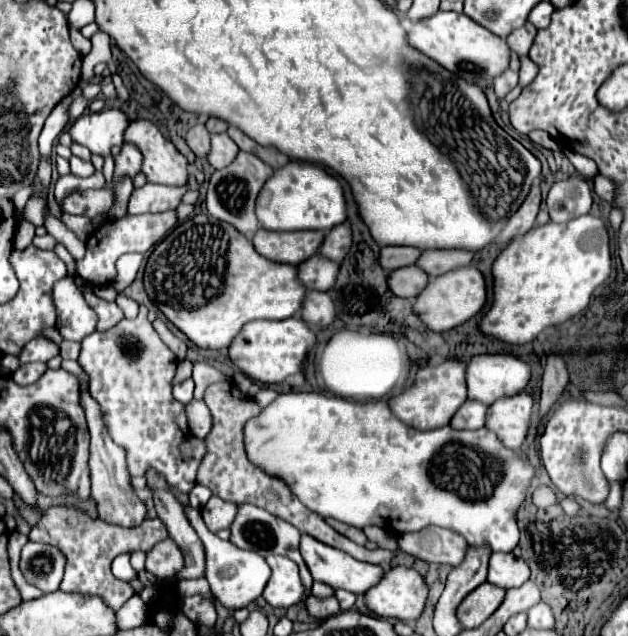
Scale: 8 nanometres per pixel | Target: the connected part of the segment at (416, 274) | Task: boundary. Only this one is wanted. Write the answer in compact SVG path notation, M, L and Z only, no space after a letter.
M403 266L403 268L397 268L397 270L389 272L387 286L395 296L413 300L415 294L419 290L423 290L427 280L429 280L429 276L423 274L423 270L419 270L417 266Z

